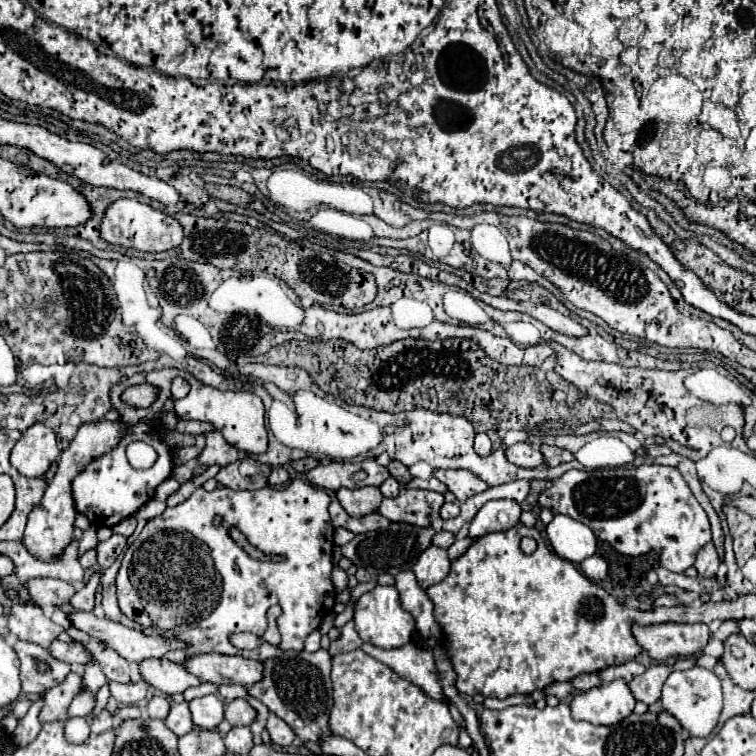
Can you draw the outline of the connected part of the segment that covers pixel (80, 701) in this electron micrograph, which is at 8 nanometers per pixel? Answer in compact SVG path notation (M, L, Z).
M82 690L70 704L68 708L68 716L74 718L74 716L88 716L94 708L94 696L90 690Z

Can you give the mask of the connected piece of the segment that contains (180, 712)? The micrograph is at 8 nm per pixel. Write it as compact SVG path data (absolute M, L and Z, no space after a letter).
M186 702L174 704L170 708L170 714L166 718L166 726L176 736L184 736L184 734L188 734L194 728L194 722L192 722L192 716L190 716L190 710L188 710L188 704Z

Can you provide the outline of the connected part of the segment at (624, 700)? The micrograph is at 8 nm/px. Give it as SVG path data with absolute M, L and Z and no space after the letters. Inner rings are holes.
M624 680L602 684L588 692L576 694L570 710L574 720L586 720L596 726L612 726L628 718L634 710L634 696Z

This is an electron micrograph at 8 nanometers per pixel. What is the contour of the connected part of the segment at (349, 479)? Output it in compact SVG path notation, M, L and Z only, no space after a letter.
M366 458L356 464L318 464L308 472L310 484L324 490L340 490L340 488L362 488L382 484L390 476L388 468L380 466L374 458Z

